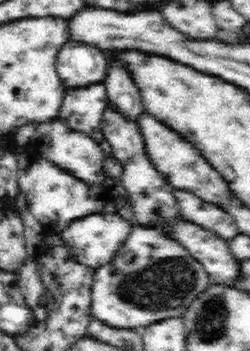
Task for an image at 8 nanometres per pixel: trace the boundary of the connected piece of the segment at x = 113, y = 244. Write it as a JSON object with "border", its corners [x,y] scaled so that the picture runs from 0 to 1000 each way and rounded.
{"border":[[[400,601],[296,627],[280,647],[240,667],[260,692],[288,707],[292,724],[320,749],[388,764],[464,732],[468,715],[496,698],[540,641],[540,632],[496,624],[472,607],[408,607]]]}

